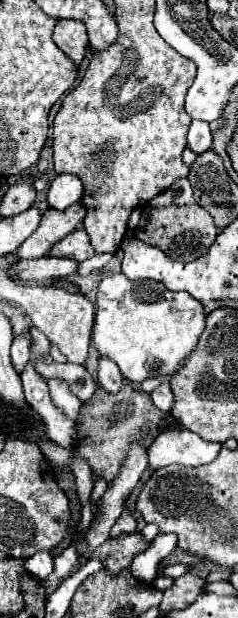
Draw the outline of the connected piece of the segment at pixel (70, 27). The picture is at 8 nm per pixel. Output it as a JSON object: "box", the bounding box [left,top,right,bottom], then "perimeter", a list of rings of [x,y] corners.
{"box":[53,20,89,66],"perimeter":[[[59,20],[53,32],[53,42],[75,66],[79,66],[85,56],[85,46],[89,44],[85,24],[79,20]]]}

